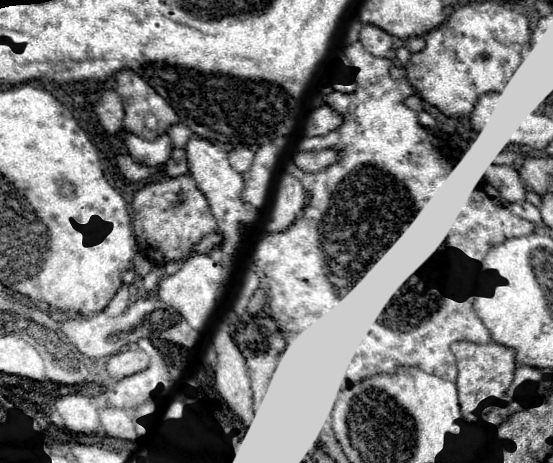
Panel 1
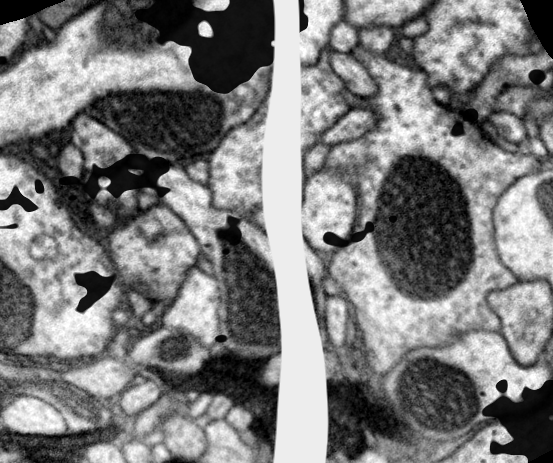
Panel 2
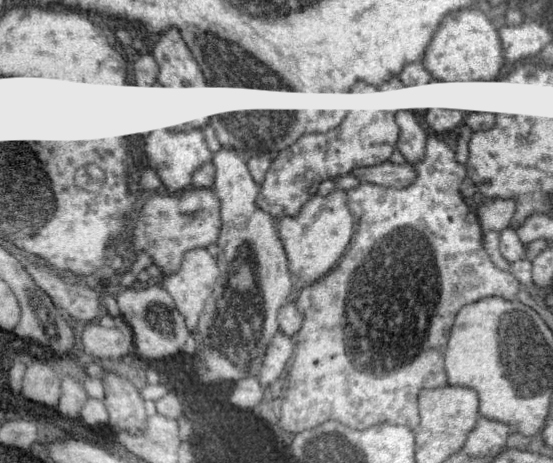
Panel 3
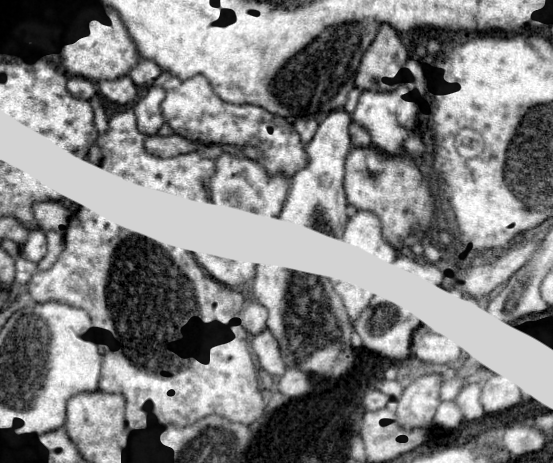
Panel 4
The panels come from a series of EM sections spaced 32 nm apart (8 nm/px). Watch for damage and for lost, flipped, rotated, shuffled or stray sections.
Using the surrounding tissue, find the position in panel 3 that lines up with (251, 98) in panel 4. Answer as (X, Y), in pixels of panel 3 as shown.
(310, 125)

